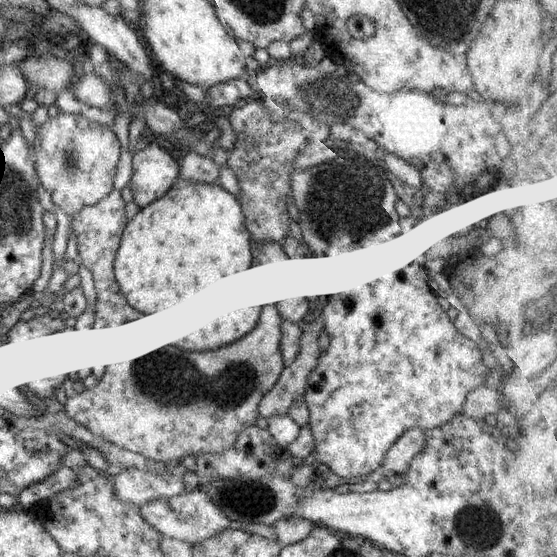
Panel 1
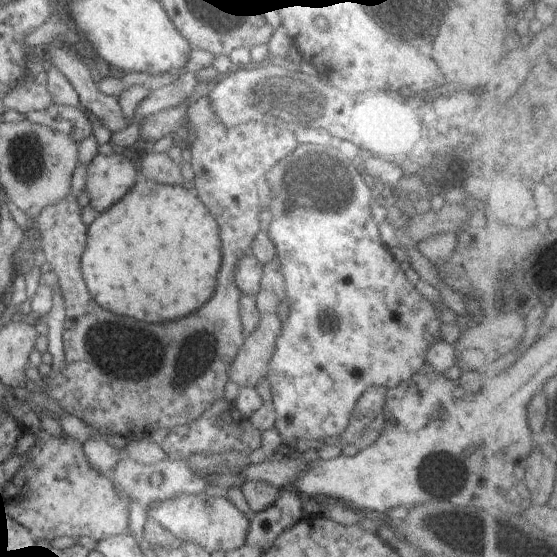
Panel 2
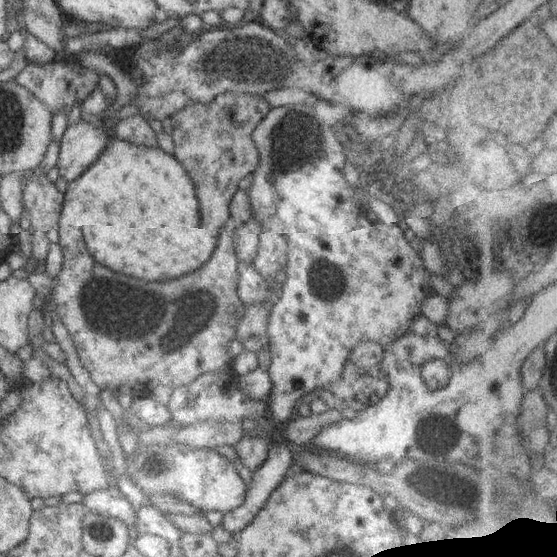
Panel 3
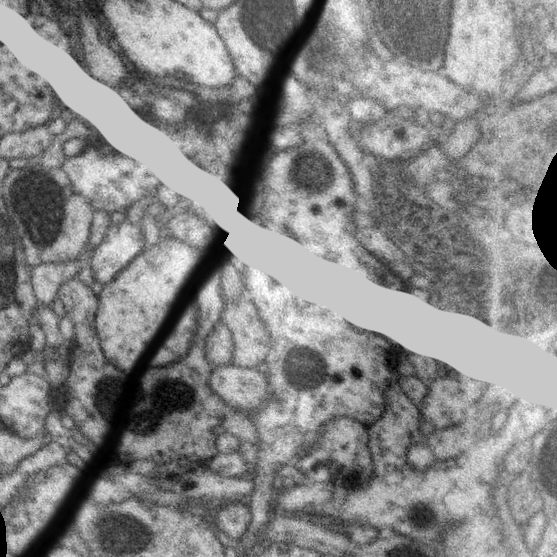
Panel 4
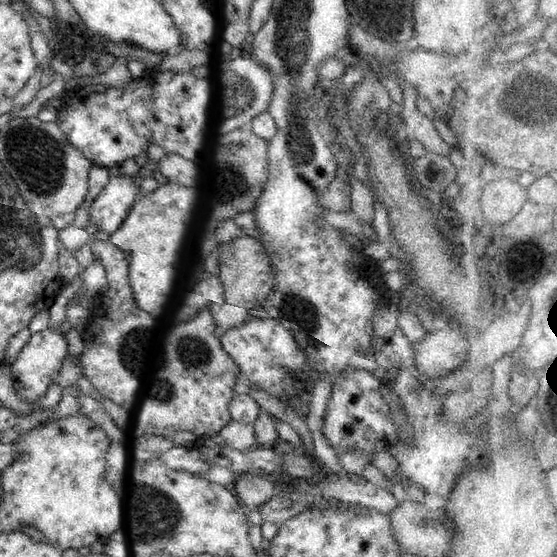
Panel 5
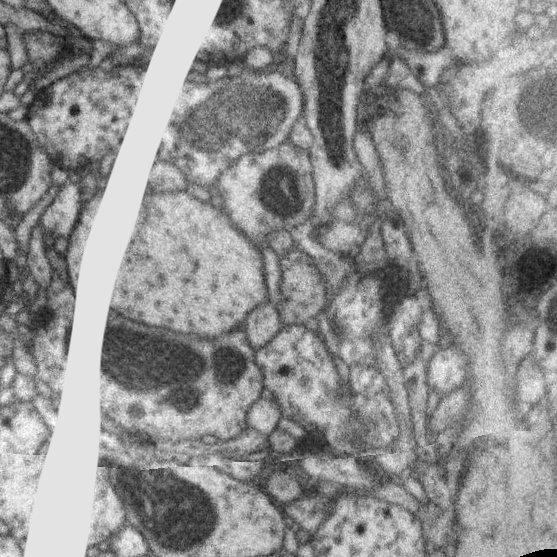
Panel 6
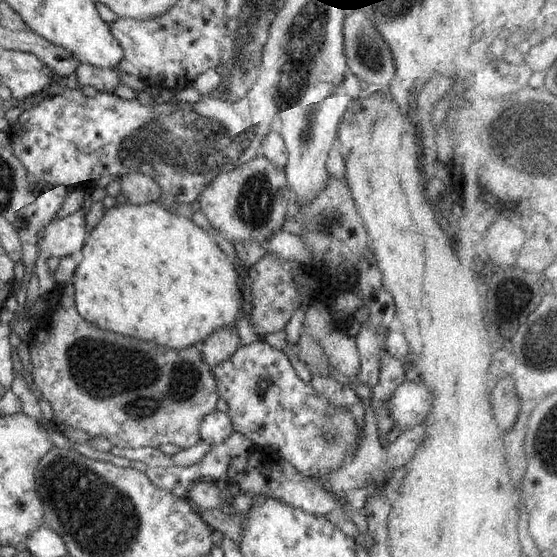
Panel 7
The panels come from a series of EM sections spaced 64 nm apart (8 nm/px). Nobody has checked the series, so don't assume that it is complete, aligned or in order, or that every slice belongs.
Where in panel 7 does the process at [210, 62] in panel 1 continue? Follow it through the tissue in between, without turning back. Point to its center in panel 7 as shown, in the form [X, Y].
[66, 17]

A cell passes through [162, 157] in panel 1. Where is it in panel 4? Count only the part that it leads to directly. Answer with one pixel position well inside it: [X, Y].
[123, 243]

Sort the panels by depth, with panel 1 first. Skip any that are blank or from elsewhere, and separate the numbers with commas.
1, 2, 3, 4, 5, 6, 7

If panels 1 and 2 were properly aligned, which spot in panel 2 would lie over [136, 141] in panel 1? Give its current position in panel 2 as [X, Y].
[94, 141]

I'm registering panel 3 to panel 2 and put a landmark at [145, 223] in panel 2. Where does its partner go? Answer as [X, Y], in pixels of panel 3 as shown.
[120, 184]

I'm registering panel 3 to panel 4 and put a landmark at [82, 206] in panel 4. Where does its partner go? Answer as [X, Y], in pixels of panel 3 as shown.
[43, 118]

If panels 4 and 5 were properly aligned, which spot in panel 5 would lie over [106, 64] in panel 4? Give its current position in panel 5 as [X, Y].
[65, 43]

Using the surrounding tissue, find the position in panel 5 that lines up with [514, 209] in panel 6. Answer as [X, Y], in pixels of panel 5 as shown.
[494, 199]

